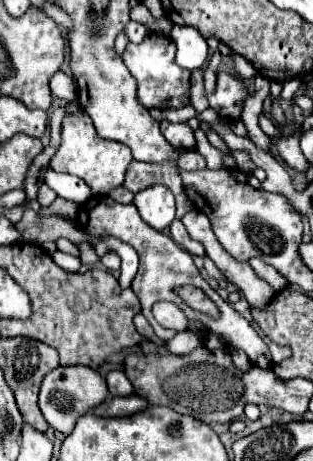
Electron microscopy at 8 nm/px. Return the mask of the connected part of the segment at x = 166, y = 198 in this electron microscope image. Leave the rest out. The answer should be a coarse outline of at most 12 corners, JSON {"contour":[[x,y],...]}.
{"contour":[[169,187],[135,193],[143,221],[163,231],[175,219]]}

